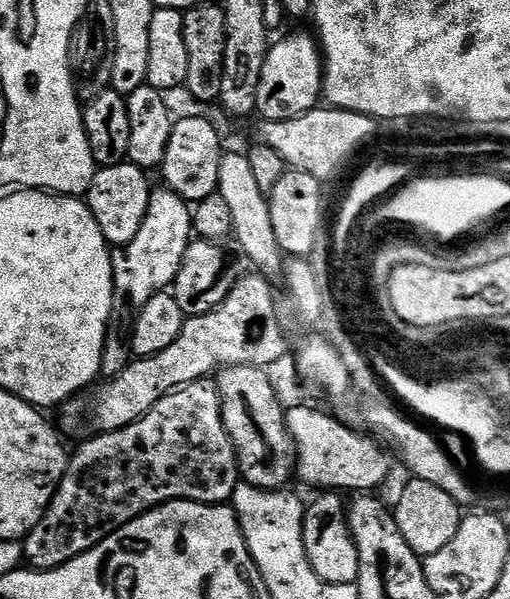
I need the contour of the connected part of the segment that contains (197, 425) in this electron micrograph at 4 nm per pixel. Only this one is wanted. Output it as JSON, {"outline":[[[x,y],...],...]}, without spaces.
{"outline":[[[210,378],[199,379],[157,401],[150,413],[133,421],[133,425],[113,433],[96,434],[94,438],[73,451],[47,512],[22,540],[23,558],[34,570],[52,571],[73,561],[81,553],[92,551],[119,527],[162,503],[187,499],[190,503],[226,504],[241,482],[235,447],[221,417],[219,393]]]}

